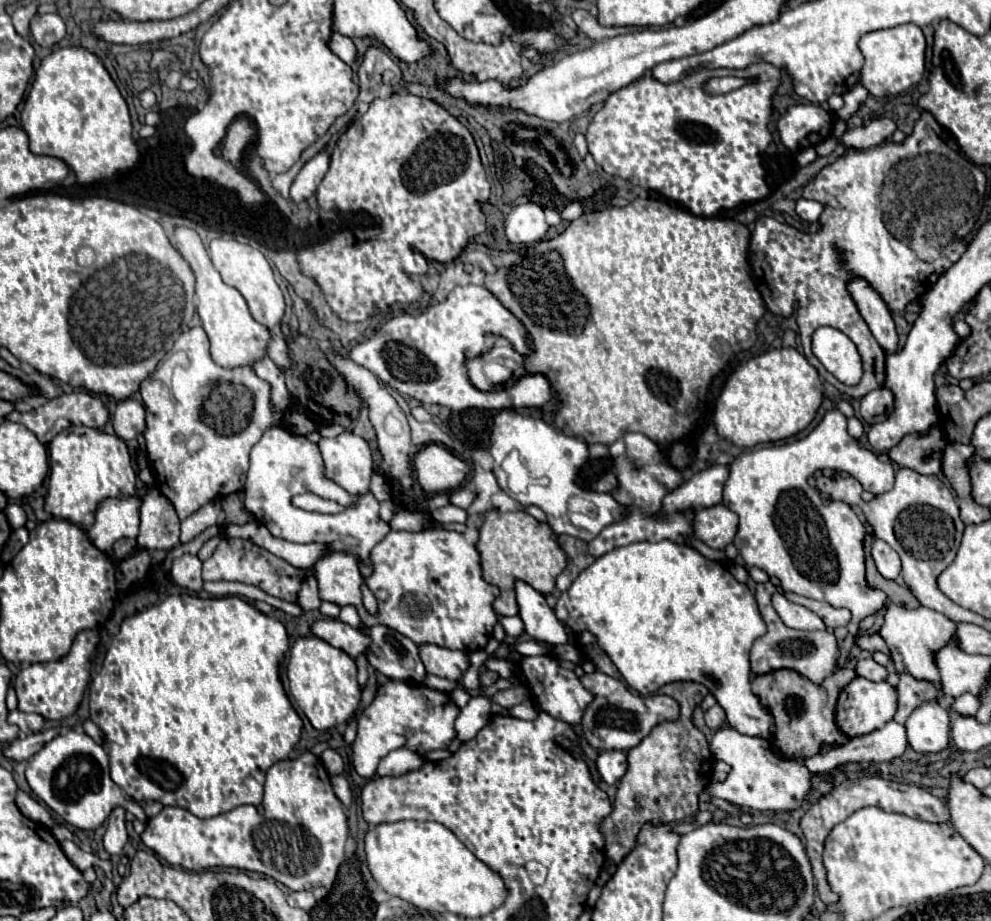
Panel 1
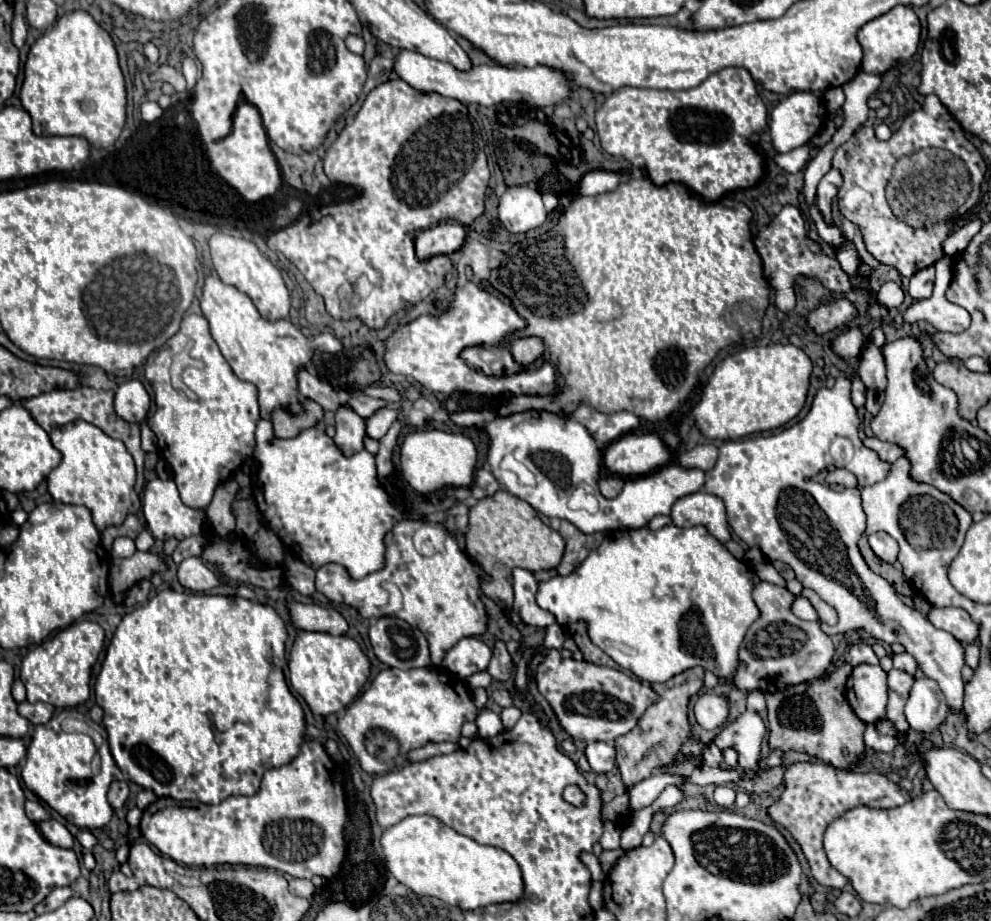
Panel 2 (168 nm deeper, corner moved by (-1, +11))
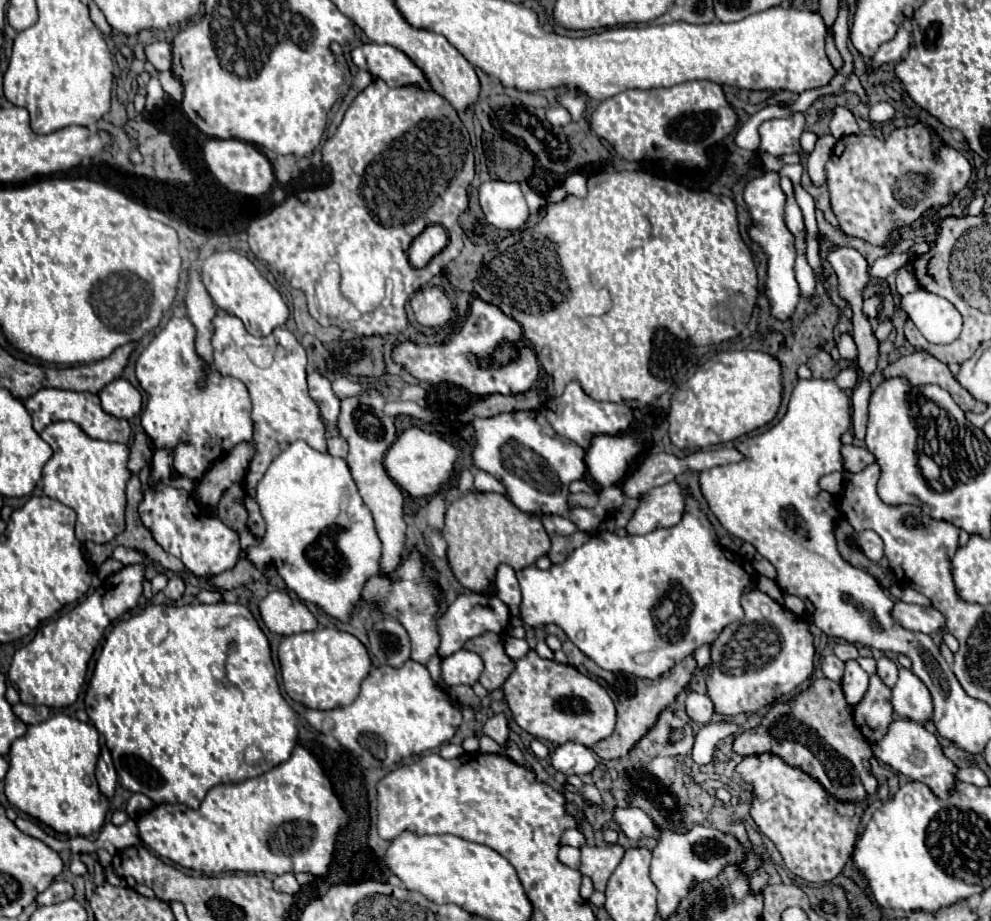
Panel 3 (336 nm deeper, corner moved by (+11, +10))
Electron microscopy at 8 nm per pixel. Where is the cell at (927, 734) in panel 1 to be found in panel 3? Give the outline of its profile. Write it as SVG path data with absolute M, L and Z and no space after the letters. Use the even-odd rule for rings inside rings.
M900 667L898 683L892 689L892 707L896 715L904 715L918 723L926 723L932 717L930 691L910 669Z

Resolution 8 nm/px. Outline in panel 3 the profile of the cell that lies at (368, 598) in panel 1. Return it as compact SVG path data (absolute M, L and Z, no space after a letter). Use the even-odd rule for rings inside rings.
M296 441L272 461L256 491L256 501L266 521L266 535L258 545L246 549L246 557L258 567L274 563L288 589L302 601L322 607L342 623L350 621L354 607L362 599L366 581L378 573L382 543L376 535L372 513L360 499L346 461L320 453L304 441ZM326 529L334 535L334 545L344 555L344 571L336 575L316 569L306 557L306 549L320 535L326 535Z

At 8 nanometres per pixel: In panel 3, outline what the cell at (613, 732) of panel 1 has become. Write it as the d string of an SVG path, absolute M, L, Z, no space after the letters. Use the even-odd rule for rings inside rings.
M534 649L528 657L516 661L516 671L502 685L502 691L514 721L532 737L552 745L574 741L592 747L612 735L616 725L616 709L604 687L578 673L572 665L540 659Z

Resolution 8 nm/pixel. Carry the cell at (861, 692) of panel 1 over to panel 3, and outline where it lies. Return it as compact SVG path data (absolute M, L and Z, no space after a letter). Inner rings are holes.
M848 661L842 677L842 689L846 695L846 701L854 707L864 697L864 691L868 691L868 675L858 665L858 661Z

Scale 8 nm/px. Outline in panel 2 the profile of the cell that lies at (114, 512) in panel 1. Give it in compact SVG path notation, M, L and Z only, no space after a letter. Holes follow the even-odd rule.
M116 538L110 546L110 554L116 558L130 558L134 552L136 552L134 540L128 540L128 538Z

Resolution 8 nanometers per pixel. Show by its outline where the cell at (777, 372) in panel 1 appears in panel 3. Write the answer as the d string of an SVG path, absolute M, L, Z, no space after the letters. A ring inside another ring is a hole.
M722 351L710 357L670 399L668 435L682 451L700 451L710 445L734 441L766 423L780 407L780 363L760 351Z

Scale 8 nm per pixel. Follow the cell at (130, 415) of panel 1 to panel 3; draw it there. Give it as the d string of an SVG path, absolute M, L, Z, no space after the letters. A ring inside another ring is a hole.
M114 379L100 391L100 401L106 413L120 419L130 419L142 411L140 391L126 379Z

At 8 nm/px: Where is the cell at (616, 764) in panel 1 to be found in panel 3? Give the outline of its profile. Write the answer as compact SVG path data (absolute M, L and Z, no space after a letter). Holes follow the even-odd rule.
M564 743L552 753L552 767L564 775L586 775L596 767L592 751L580 743Z

